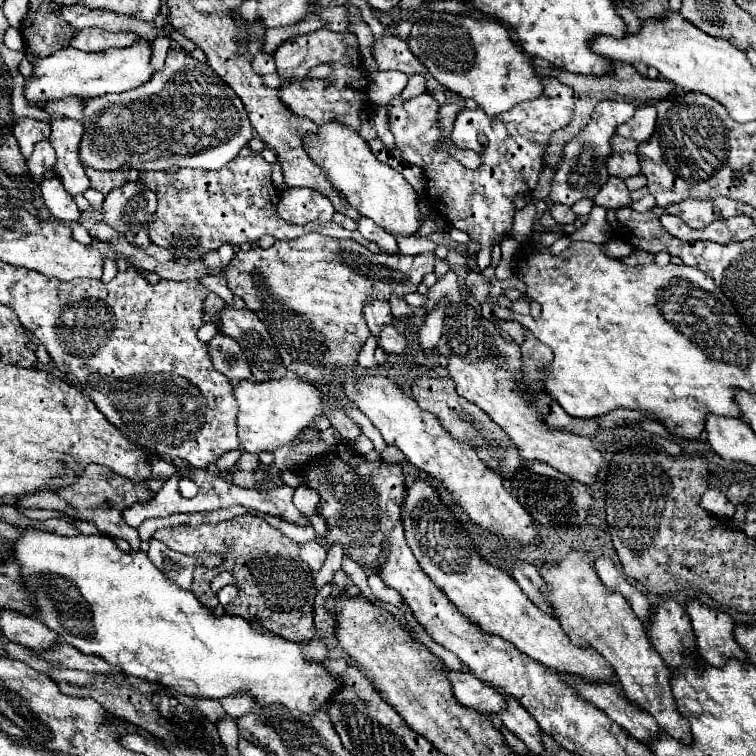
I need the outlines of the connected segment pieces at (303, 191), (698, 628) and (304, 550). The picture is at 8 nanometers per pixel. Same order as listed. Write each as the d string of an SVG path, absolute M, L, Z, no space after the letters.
M286 188L280 194L278 216L290 224L308 224L314 220L330 222L334 208L326 196L312 188Z
M698 600L688 604L688 616L696 634L698 654L708 666L722 668L730 658L748 660L746 652L740 650L734 638L734 620L720 610L702 606Z
M306 542L306 544L302 544L300 546L300 556L314 570L320 570L324 566L324 560L326 560L326 552L324 552L324 548L318 542Z

